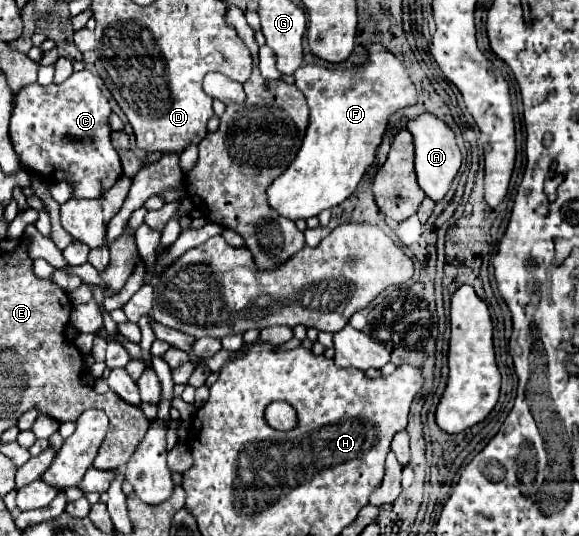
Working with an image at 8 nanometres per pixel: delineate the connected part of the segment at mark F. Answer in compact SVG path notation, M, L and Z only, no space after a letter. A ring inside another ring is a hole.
M381 43L369 45L367 53L369 53L369 63L355 67L353 71L305 65L305 67L299 67L299 71L295 73L295 85L303 91L309 105L309 125L307 125L305 139L297 157L287 167L287 171L281 177L277 177L273 185L267 189L269 205L277 209L279 215L289 217L293 221L309 219L313 215L319 215L323 209L333 209L339 203L343 203L355 191L367 167L375 161L389 117L395 111L417 103L417 89L413 81L409 79L407 69L401 65L401 61Z

